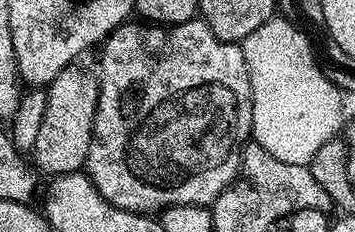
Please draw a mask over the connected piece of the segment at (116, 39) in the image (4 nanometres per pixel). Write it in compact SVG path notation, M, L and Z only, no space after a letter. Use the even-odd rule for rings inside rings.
M196 17L184 23L170 25L152 25L146 21L122 23L116 31L112 31L107 36L101 50L103 56L99 59L100 68L98 67L99 100L85 168L85 174L93 181L97 193L101 193L101 197L105 197L105 201L109 201L117 209L140 213L158 213L164 211L166 207L177 205L201 207L214 203L217 196L239 175L239 162L243 156L243 149L251 139L253 93L242 46L238 43L221 41L213 33L213 29L209 29L209 25L205 25L202 19Z

